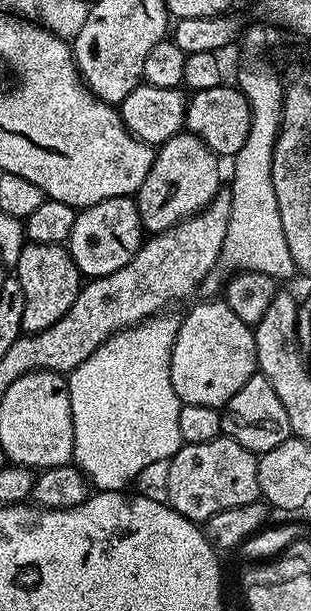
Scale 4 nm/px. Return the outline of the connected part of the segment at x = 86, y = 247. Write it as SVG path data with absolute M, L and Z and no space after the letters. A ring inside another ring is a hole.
M117 197L102 200L101 203L88 205L80 210L73 223L69 252L73 263L84 278L113 275L113 271L121 271L133 255L142 247L145 230L140 222L139 208L131 197Z

